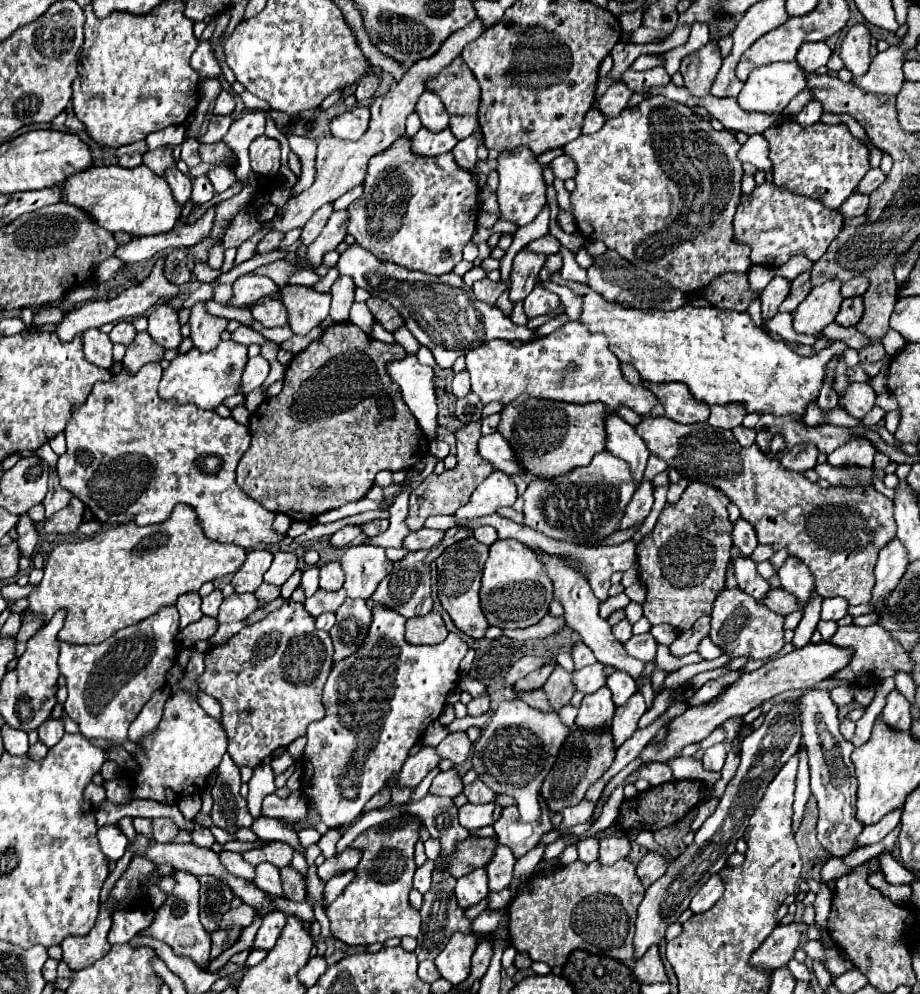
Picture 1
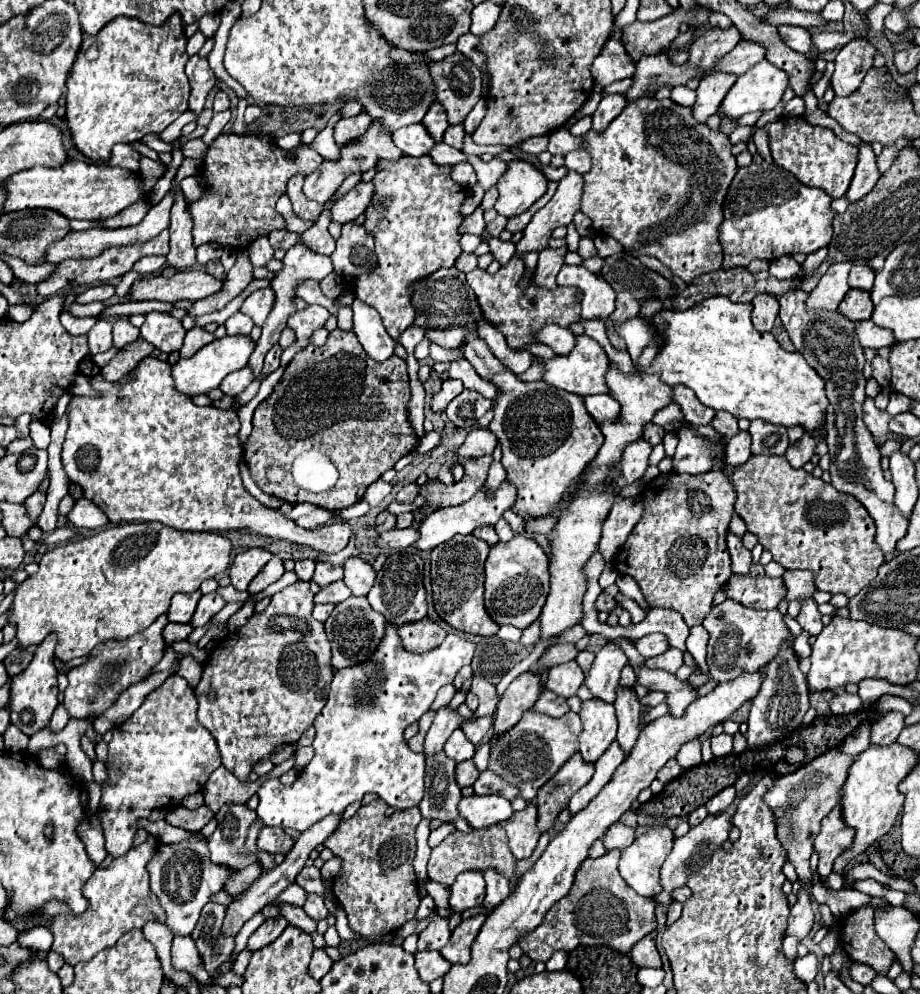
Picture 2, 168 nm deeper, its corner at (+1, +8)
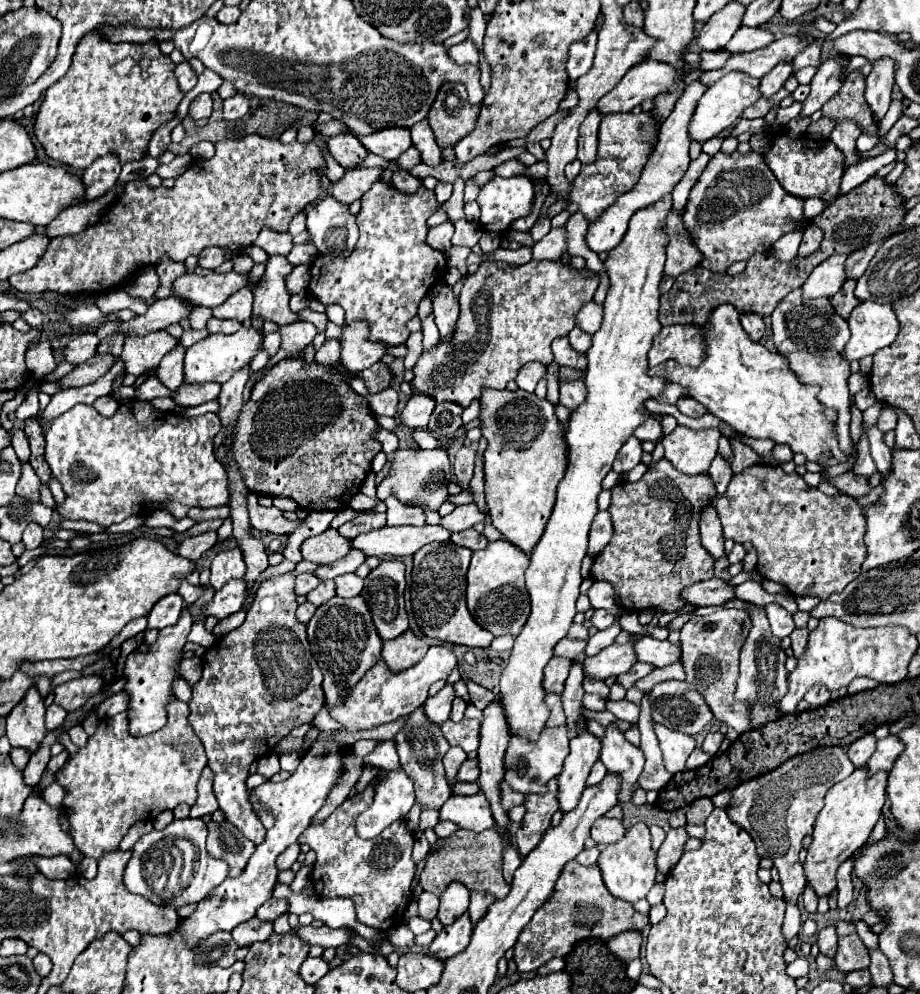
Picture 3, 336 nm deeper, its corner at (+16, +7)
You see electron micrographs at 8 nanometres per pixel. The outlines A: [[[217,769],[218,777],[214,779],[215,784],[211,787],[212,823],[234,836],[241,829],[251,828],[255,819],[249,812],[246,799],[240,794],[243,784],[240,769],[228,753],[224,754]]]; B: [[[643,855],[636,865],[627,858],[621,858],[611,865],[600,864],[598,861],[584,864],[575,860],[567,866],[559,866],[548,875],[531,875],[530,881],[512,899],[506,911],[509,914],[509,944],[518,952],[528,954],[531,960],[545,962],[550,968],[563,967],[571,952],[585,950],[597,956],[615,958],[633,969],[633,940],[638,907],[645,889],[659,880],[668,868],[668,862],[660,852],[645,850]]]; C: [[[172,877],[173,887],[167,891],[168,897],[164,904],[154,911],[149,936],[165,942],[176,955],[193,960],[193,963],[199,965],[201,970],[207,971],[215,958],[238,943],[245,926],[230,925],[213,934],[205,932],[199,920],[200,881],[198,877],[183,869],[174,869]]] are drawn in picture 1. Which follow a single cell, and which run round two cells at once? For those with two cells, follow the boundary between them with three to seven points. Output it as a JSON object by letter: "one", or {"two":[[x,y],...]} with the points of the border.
{"A":"one","B":{"two":[[636,865],[635,876],[644,889]]},"C":{"two":[[211,934],[210,959],[199,965]]}}

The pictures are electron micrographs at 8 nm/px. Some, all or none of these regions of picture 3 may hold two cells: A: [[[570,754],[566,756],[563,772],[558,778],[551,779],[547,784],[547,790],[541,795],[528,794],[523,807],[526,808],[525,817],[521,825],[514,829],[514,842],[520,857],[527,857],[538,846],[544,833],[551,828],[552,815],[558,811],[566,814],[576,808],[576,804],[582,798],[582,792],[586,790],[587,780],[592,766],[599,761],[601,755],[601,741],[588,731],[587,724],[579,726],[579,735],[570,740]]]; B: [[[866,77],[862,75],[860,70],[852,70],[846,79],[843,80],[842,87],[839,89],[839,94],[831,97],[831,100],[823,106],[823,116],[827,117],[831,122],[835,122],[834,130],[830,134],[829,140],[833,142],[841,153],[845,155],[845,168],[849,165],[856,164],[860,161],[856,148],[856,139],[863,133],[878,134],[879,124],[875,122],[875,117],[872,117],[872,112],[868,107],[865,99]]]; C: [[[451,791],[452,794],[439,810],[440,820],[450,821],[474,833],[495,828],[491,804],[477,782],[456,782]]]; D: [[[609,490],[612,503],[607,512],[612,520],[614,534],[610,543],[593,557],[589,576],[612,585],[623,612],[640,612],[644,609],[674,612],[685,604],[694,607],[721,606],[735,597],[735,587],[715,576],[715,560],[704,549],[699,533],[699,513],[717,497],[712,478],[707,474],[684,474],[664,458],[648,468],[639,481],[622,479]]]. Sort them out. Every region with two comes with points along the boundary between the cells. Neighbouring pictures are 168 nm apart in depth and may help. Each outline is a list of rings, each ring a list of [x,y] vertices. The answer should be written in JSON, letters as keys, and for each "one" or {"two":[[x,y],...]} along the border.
{"A":{"two":[[557,778],[556,800],[559,807]]},"B":{"two":[[835,123],[844,119],[853,119],[863,132]]},"C":{"two":[[480,792],[469,795],[452,794]]},"D":{"two":[[714,576],[685,587],[679,593],[679,596],[685,603]]}}

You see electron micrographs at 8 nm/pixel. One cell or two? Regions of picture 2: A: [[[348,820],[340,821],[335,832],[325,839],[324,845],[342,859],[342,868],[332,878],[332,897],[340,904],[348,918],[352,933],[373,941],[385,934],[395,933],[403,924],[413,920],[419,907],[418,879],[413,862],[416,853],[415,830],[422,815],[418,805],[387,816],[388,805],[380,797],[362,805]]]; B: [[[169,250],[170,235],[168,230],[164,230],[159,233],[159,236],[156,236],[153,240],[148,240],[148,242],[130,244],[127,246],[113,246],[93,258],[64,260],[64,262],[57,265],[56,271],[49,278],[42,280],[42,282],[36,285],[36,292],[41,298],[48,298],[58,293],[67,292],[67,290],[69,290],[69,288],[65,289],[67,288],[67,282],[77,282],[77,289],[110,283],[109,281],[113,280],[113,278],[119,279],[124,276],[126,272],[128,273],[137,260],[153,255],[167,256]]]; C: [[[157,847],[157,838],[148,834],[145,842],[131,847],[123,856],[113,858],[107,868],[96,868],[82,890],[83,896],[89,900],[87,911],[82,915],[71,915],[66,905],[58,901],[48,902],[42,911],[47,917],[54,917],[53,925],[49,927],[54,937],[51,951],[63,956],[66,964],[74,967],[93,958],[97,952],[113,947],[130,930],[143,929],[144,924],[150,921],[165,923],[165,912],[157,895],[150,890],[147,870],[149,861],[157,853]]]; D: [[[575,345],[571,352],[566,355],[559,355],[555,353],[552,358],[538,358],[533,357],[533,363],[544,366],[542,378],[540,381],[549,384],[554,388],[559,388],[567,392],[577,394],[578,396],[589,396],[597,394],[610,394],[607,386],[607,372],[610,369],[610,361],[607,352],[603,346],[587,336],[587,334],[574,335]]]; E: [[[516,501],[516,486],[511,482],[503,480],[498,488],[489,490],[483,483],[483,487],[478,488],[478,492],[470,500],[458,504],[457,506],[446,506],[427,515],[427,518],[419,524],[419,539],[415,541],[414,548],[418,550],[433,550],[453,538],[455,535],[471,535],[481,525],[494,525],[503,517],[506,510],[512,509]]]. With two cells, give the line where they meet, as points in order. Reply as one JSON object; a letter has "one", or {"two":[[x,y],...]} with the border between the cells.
{"A":"one","B":"one","C":"one","D":"one","E":"one"}

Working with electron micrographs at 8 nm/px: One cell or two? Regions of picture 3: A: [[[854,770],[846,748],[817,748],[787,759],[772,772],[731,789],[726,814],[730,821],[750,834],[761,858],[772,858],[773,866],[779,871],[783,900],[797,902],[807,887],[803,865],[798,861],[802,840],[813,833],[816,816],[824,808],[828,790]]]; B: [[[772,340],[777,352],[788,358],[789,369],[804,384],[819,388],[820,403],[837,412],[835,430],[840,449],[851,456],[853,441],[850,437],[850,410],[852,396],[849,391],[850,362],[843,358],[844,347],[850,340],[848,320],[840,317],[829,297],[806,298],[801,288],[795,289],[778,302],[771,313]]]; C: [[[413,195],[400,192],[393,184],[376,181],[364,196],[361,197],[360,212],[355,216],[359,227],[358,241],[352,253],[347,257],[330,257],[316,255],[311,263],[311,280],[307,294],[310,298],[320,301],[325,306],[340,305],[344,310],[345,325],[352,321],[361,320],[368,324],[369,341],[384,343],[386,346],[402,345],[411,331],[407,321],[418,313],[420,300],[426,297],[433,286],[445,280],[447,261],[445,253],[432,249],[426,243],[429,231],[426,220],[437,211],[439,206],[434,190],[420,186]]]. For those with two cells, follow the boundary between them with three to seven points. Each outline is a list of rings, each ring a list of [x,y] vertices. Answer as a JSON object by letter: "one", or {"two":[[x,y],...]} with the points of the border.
{"A":"one","B":"one","C":"one"}

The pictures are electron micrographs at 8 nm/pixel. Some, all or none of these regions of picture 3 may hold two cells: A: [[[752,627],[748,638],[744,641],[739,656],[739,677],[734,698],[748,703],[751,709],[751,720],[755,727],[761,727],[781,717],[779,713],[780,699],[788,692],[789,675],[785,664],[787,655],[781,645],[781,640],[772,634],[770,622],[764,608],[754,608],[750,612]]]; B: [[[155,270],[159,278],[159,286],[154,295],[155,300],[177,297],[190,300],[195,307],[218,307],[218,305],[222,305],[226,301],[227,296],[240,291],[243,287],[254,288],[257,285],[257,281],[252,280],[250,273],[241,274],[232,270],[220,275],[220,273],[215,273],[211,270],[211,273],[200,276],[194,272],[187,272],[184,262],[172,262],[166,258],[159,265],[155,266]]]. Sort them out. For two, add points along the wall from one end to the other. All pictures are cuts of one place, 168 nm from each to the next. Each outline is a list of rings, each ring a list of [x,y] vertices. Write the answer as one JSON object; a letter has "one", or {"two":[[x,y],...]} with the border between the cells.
{"A":"one","B":{"two":[[187,272],[172,283],[173,289],[181,298]]}}

